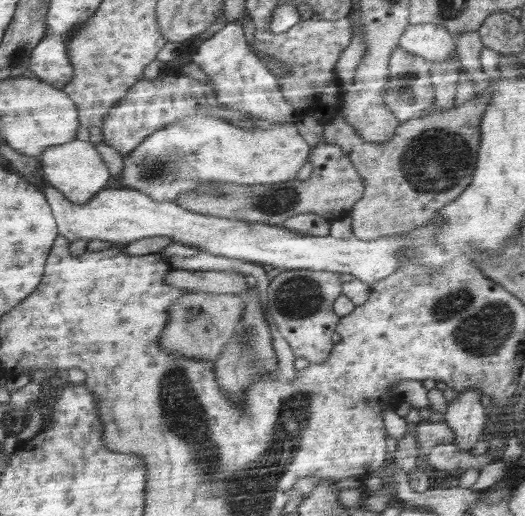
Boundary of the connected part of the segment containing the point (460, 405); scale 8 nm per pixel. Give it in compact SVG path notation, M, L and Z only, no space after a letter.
M471 388L461 391L459 398L447 403L443 420L455 432L453 443L459 446L460 451L471 453L489 422L486 409L479 399L481 390Z

